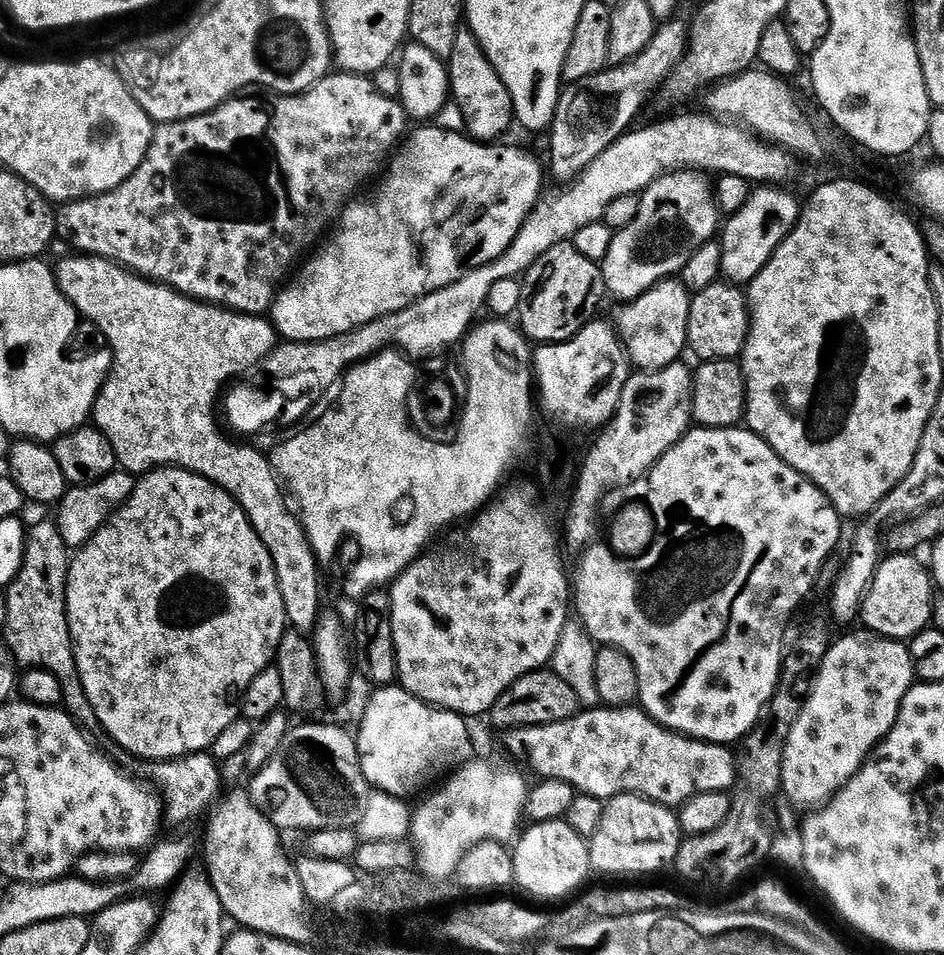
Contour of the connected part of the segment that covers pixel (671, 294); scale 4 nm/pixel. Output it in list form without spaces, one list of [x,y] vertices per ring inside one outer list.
[[[673,278],[659,280],[655,286],[648,288],[636,300],[621,303],[620,313],[614,319],[614,328],[620,337],[621,345],[627,359],[633,360],[640,370],[666,368],[677,363],[685,355],[688,335],[688,302],[690,292],[679,280]]]

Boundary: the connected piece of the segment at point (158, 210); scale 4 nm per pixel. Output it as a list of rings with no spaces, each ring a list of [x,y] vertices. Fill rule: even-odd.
[[[336,70],[324,76],[312,88],[299,92],[297,96],[268,94],[265,95],[268,97],[263,100],[260,96],[252,96],[256,94],[244,94],[220,104],[213,112],[208,112],[205,116],[195,116],[193,120],[179,120],[173,124],[159,125],[152,136],[148,153],[136,168],[136,172],[126,178],[116,189],[65,203],[59,209],[61,212],[57,211],[54,216],[55,235],[59,239],[61,236],[77,253],[110,260],[122,268],[127,268],[129,272],[144,277],[145,280],[151,280],[154,284],[165,284],[168,288],[173,288],[175,292],[189,296],[192,300],[218,308],[227,308],[230,312],[267,313],[271,309],[273,300],[276,299],[282,281],[289,275],[288,267],[291,266],[292,260],[299,258],[300,248],[311,249],[333,227],[334,221],[344,211],[349,201],[359,193],[356,191],[376,171],[379,173],[389,163],[394,149],[405,135],[406,113],[399,99],[392,97],[391,100],[390,97],[383,96],[368,80],[371,79],[364,74]],[[275,240],[288,240],[289,257],[279,256],[278,253],[268,249]]]

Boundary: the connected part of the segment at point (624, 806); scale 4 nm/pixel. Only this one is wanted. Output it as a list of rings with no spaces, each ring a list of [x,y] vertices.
[[[614,796],[605,803],[598,830],[587,841],[588,863],[593,869],[608,876],[640,876],[643,872],[656,872],[664,863],[675,861],[676,851],[682,843],[682,831],[677,813],[644,796]]]

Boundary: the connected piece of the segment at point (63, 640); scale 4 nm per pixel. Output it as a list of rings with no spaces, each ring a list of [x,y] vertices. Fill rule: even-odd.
[[[48,522],[48,524],[38,524],[33,530],[31,527],[30,536],[32,532],[32,540],[36,544],[30,545],[30,543],[23,549],[23,565],[20,569],[20,572],[24,576],[24,580],[27,580],[28,584],[24,584],[24,588],[28,588],[28,592],[32,592],[32,596],[28,596],[24,600],[14,600],[9,599],[6,604],[6,610],[12,613],[12,624],[44,624],[44,632],[28,632],[28,636],[24,636],[24,632],[12,632],[12,636],[2,636],[2,643],[7,648],[7,651],[10,653],[11,659],[13,661],[16,660],[20,664],[24,664],[23,667],[25,669],[30,668],[44,668],[45,671],[49,672],[58,680],[62,690],[64,691],[64,699],[62,701],[63,707],[66,709],[69,716],[72,717],[73,720],[76,721],[77,724],[80,725],[81,728],[85,730],[92,730],[97,727],[96,715],[94,714],[94,710],[90,706],[90,702],[86,698],[86,694],[82,690],[82,684],[80,682],[80,676],[76,673],[76,659],[72,657],[72,640],[68,636],[68,615],[64,611],[64,590],[68,584],[68,566],[70,563],[70,549],[67,545],[64,544],[62,538],[59,536],[59,532],[56,529],[55,523]]]

